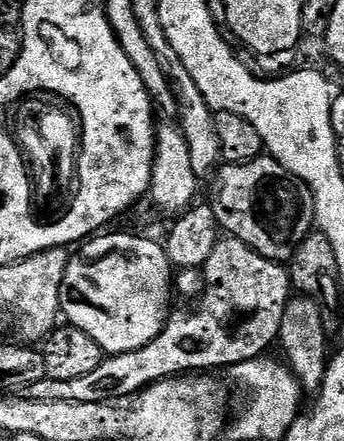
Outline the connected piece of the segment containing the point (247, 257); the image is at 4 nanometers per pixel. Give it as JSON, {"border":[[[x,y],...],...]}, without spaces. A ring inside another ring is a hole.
{"border":[[[232,237],[218,238],[211,257],[207,257],[203,268],[204,291],[199,302],[205,308],[202,311],[177,311],[170,314],[165,328],[143,349],[131,353],[111,355],[102,361],[99,369],[87,373],[84,377],[75,377],[72,381],[55,381],[46,378],[39,385],[27,388],[30,399],[39,401],[71,401],[72,403],[112,403],[130,398],[138,391],[144,391],[152,383],[159,383],[170,377],[181,377],[186,373],[209,373],[212,367],[232,369],[237,363],[260,359],[269,346],[278,342],[279,325],[283,325],[283,309],[287,309],[291,298],[291,284],[288,270],[274,259],[263,257],[253,243],[244,243]]]}

